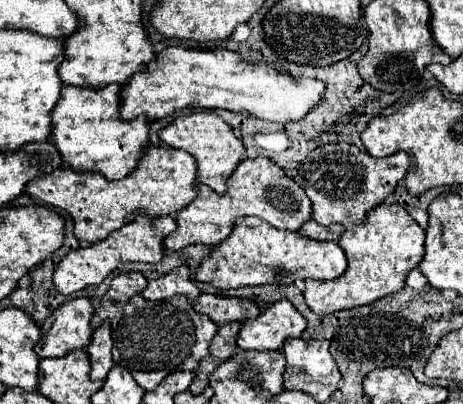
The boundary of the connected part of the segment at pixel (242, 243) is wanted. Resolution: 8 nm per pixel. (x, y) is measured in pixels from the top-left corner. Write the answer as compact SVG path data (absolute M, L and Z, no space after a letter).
M240 218L234 232L206 258L196 270L196 282L212 284L218 290L232 290L242 286L286 286L294 280L336 280L346 272L346 254L334 242L316 242L300 236L298 232L276 230L260 218Z

